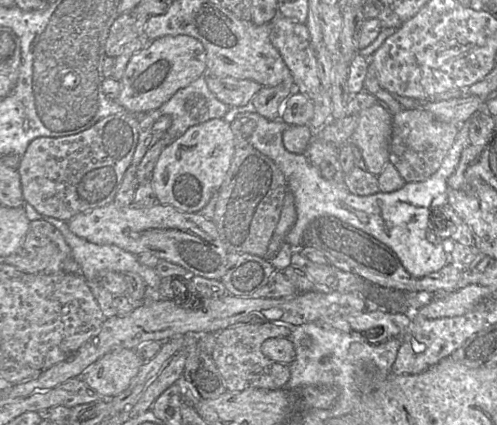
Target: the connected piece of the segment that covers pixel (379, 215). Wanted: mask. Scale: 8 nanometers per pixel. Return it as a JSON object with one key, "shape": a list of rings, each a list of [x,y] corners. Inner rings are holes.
{"shape":[[[252,105],[234,108],[233,113],[236,118],[247,118],[256,122],[257,126],[248,139],[249,143],[278,166],[287,181],[287,190],[294,196],[297,219],[285,241],[290,246],[303,248],[303,234],[307,226],[318,217],[333,216],[389,245],[391,253],[398,255],[405,270],[414,278],[423,278],[438,272],[450,263],[447,246],[454,241],[432,243],[427,238],[427,232],[433,212],[448,204],[447,180],[457,168],[463,150],[470,144],[469,120],[459,126],[454,143],[440,167],[427,180],[406,183],[401,189],[391,193],[378,192],[370,196],[358,196],[349,191],[345,182],[326,180],[320,169],[313,166],[304,153],[293,154],[286,150],[282,134],[290,125],[280,118],[270,121],[258,114]]]}

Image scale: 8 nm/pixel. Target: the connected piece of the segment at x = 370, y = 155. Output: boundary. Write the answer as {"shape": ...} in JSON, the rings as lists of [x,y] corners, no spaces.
{"shape":[[[379,101],[361,112],[350,139],[361,151],[368,171],[377,177],[389,162],[391,128],[392,114]]]}

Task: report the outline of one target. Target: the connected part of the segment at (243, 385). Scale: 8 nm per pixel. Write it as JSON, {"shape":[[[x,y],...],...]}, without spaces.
{"shape":[[[255,318],[249,322],[236,323],[218,332],[211,356],[225,381],[227,391],[285,388],[291,376],[289,365],[267,358],[261,348],[263,342],[269,338],[290,337],[293,328],[287,324]]]}

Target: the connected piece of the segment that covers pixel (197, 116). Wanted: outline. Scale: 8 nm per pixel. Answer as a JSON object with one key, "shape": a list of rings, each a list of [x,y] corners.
{"shape":[[[201,76],[179,89],[158,109],[162,115],[172,118],[171,126],[163,133],[163,138],[173,142],[192,126],[215,118],[229,119],[232,108],[209,90],[205,76]]]}

